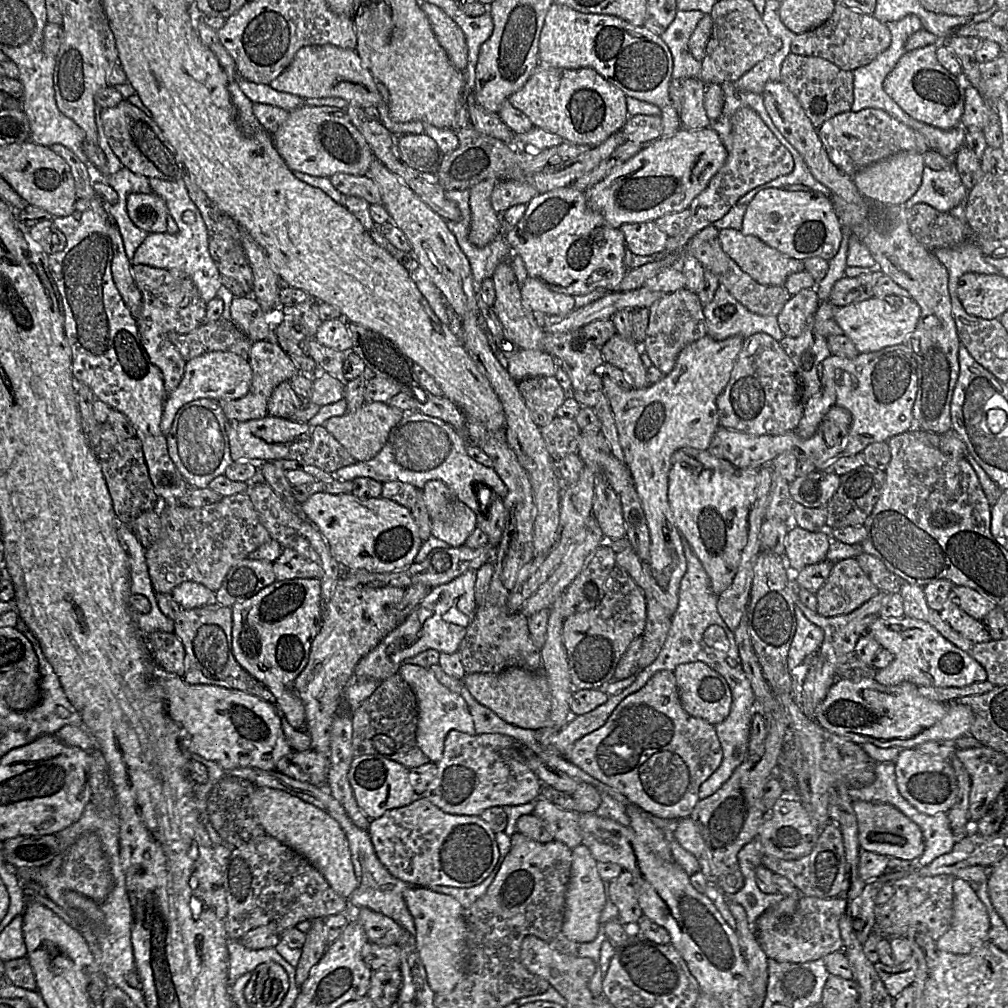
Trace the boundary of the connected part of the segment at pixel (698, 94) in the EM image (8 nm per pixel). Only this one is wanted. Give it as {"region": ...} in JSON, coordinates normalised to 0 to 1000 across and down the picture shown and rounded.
{"region":[[[684,76],[675,80],[677,90],[677,108],[675,120],[682,128],[702,127],[706,119],[698,107],[698,92],[700,84],[692,77]]]}

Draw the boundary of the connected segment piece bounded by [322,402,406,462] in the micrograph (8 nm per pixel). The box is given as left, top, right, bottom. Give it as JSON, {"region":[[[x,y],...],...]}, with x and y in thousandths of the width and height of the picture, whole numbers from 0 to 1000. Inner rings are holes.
{"region":[[[362,400],[350,410],[328,414],[319,422],[353,456],[361,458],[370,455],[383,440],[387,428],[402,413],[402,409],[385,400]]]}

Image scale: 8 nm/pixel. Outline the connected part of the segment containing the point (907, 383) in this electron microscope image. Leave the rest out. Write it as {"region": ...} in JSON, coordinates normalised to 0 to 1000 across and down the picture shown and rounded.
{"region":[[[898,340],[874,347],[852,350],[848,355],[824,351],[813,363],[814,386],[797,401],[797,413],[790,430],[805,435],[825,403],[840,406],[845,412],[836,451],[855,449],[864,439],[880,438],[907,423],[906,402],[911,389],[910,359]]]}

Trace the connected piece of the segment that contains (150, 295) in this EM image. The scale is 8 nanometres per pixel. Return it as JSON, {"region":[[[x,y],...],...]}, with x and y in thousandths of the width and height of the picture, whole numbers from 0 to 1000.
{"region":[[[131,263],[131,273],[140,291],[137,328],[149,358],[160,368],[166,393],[171,390],[183,371],[185,358],[168,338],[167,331],[185,331],[197,324],[203,315],[204,302],[188,274],[177,267],[161,267],[147,263]]]}

